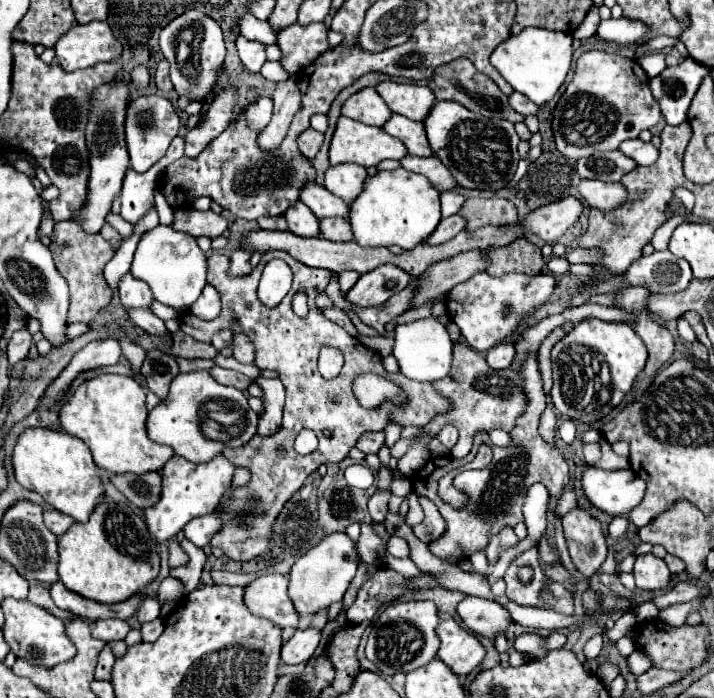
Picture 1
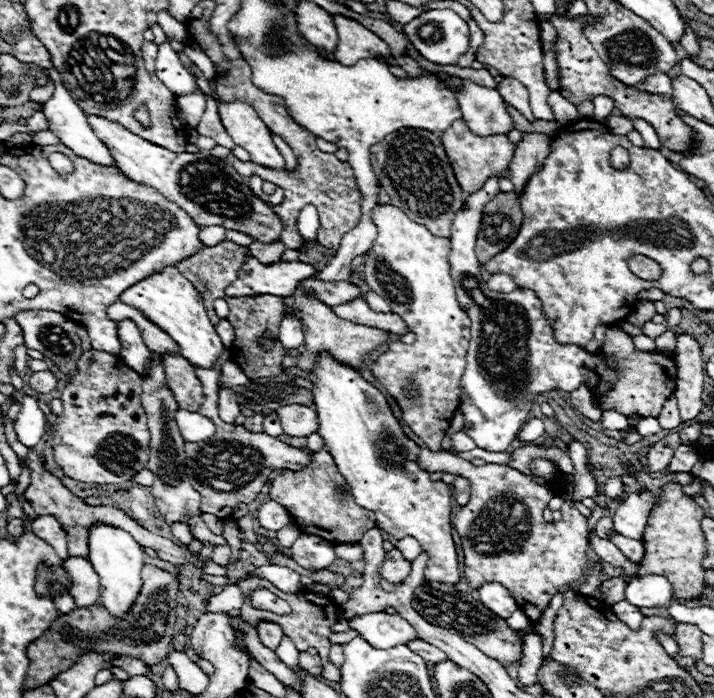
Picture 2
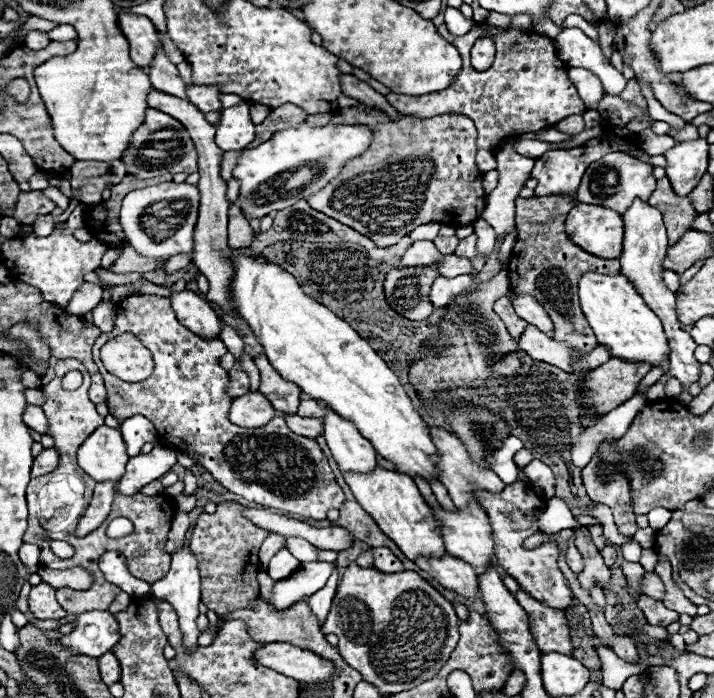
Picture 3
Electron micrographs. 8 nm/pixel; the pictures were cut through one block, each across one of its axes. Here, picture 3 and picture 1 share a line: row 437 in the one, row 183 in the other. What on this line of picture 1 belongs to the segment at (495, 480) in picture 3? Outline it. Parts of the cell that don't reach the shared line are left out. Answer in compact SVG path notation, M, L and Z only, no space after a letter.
M404 156L400 160L400 166L410 170L410 172L416 172L416 174L422 174L430 180L430 184L434 188L438 188L440 192L448 190L448 188L454 188L456 182L452 180L448 168L444 168L444 164L440 164L440 160L436 156L428 156L428 158L418 158L418 156Z

